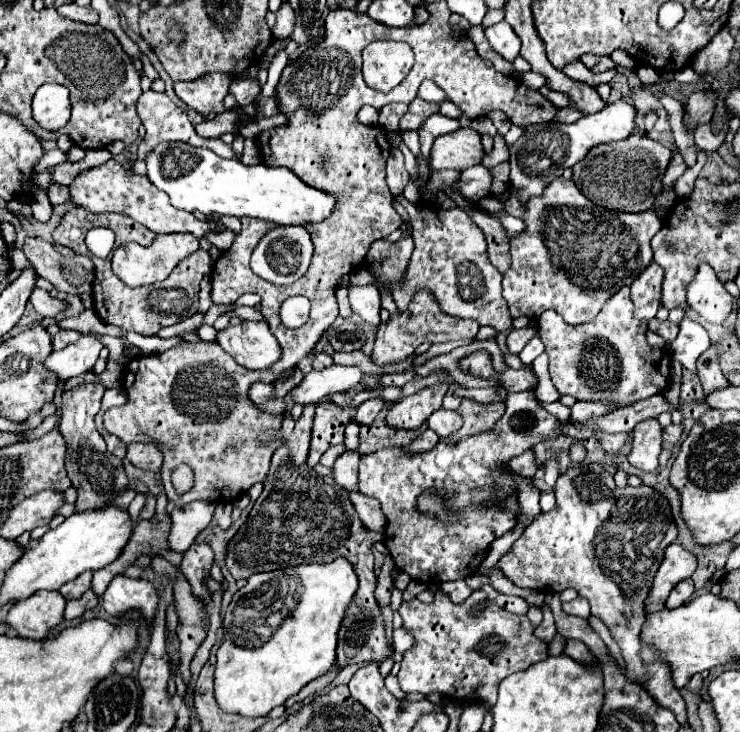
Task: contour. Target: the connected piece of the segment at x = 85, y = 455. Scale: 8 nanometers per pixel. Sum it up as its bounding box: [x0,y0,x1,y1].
[59,382,127,512]

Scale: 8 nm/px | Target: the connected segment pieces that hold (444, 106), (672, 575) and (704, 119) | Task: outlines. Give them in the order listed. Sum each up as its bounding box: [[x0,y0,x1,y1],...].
[[439,100,462,119],[645,544,697,612],[683,90,717,128]]

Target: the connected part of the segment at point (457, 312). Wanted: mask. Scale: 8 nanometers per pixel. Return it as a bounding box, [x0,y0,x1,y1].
[391,198,511,332]

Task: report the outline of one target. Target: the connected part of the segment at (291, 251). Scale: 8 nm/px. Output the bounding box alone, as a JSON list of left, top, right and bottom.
[251,226,313,286]

